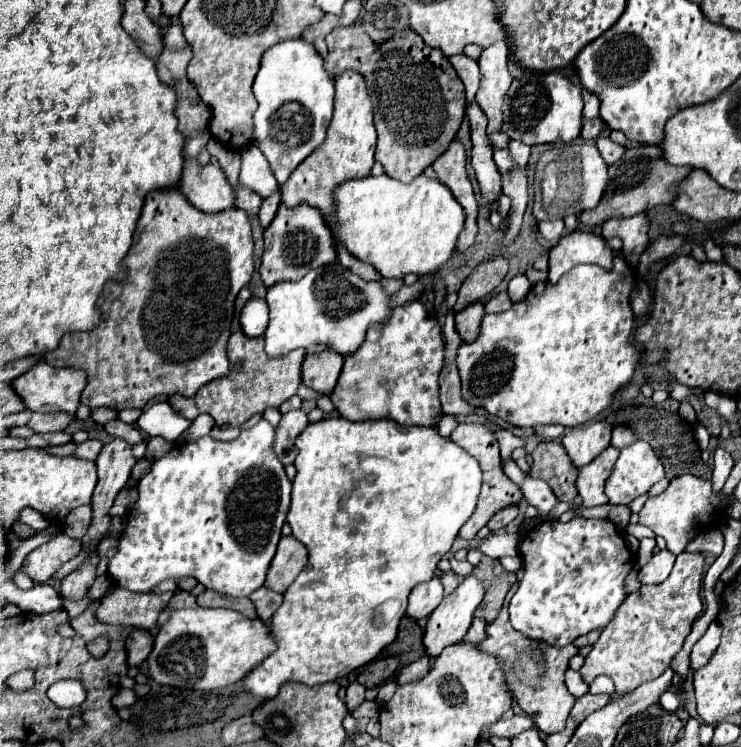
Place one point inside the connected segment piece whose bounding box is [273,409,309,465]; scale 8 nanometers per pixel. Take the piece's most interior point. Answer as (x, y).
(292, 423)

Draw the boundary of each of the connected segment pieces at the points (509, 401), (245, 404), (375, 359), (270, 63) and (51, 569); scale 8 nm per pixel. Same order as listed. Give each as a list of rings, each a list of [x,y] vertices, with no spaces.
[[[615,257],[611,271],[599,265],[575,265],[557,285],[537,283],[529,295],[499,315],[485,315],[473,345],[457,349],[457,369],[461,375],[461,395],[473,407],[483,407],[489,415],[521,427],[535,429],[539,425],[559,423],[577,427],[591,421],[609,407],[615,391],[633,377],[641,351],[631,345],[631,291],[635,277],[629,277],[629,265],[623,257]]]
[[[233,333],[227,343],[229,355],[229,373],[215,381],[203,385],[193,397],[171,395],[169,403],[187,419],[195,419],[201,413],[209,413],[219,427],[239,427],[251,415],[263,413],[267,407],[279,407],[283,401],[295,395],[297,387],[301,385],[301,363],[303,363],[303,349],[295,349],[283,357],[267,357],[265,353],[265,339],[263,337],[247,337],[245,333]]]
[[[419,299],[407,301],[407,305],[395,307],[387,321],[373,323],[367,329],[365,341],[361,347],[345,355],[343,369],[335,389],[331,391],[331,401],[337,413],[349,421],[365,421],[365,419],[393,419],[399,425],[435,425],[441,415],[439,403],[439,371],[443,367],[443,337],[441,327],[435,317],[427,313]]]
[[[303,37],[287,39],[287,41],[281,41],[281,43],[269,47],[263,53],[261,69],[255,77],[253,93],[259,103],[259,109],[255,111],[253,145],[263,151],[263,155],[267,157],[269,165],[271,165],[275,179],[279,181],[279,185],[283,185],[289,179],[289,175],[295,171],[295,167],[325,141],[325,133],[327,133],[327,127],[329,127],[331,115],[333,115],[333,93],[335,93],[333,77],[329,77],[329,73],[325,71],[323,57],[315,51],[315,47],[311,43],[307,43]]]
[[[61,533],[53,541],[49,541],[49,543],[37,547],[35,551],[31,551],[25,557],[21,571],[25,575],[29,575],[33,581],[45,583],[55,575],[55,571],[63,563],[71,561],[79,551],[81,551],[81,541]]]

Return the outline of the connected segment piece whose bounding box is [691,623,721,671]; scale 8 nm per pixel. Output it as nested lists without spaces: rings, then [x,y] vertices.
[[[711,623],[707,633],[695,643],[691,651],[691,669],[693,671],[699,671],[701,667],[705,667],[711,661],[711,655],[715,655],[715,649],[719,647],[719,637],[721,637],[719,623]]]

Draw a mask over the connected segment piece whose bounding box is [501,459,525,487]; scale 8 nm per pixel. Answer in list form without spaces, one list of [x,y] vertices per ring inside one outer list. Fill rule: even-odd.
[[[513,459],[503,461],[501,467],[503,467],[503,473],[505,473],[505,475],[515,483],[515,485],[521,487],[521,483],[523,483],[523,479],[525,479],[525,473],[515,465],[515,461],[513,461]]]

